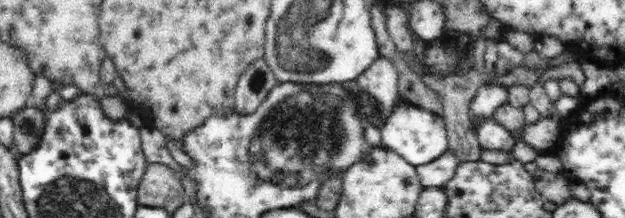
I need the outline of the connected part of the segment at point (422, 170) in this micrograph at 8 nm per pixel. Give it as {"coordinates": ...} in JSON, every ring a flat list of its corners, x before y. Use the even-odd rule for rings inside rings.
{"coordinates":[[448,149,440,158,416,167,419,182,427,187,444,186,456,172,462,162,453,150]]}

